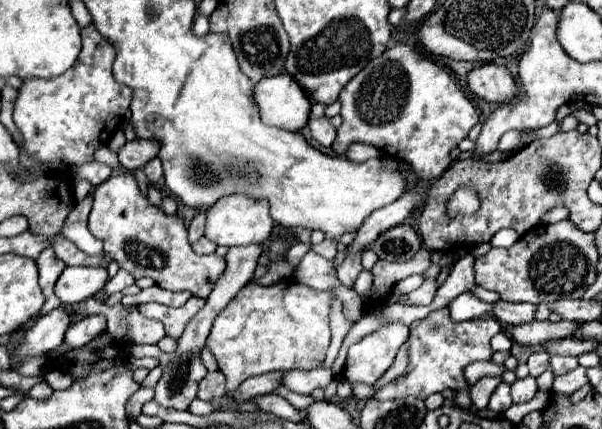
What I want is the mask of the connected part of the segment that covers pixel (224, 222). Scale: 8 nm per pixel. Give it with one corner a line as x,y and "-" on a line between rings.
228,195
218,199
214,207
206,209
206,229
204,237
214,241
216,245
252,245
252,243
266,243
272,235
274,221
268,213
268,203
264,199
252,199
246,195

